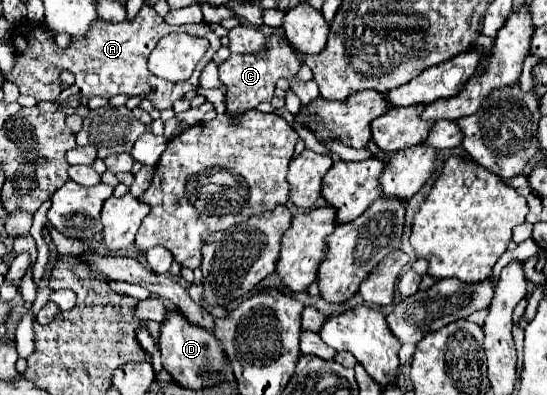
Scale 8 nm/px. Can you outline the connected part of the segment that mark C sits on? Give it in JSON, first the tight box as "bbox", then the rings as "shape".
{"bbox":[219,36,319,114],"shape":[[[269,36],[267,38],[267,54],[255,56],[255,54],[231,54],[229,60],[225,60],[219,66],[219,78],[227,86],[227,112],[241,114],[245,110],[257,108],[259,102],[270,102],[274,96],[276,82],[279,78],[287,78],[291,84],[291,90],[299,96],[303,106],[309,106],[313,100],[319,98],[319,88],[315,80],[309,82],[295,82],[295,74],[301,66],[301,60],[295,56],[295,52],[279,38]]]}

